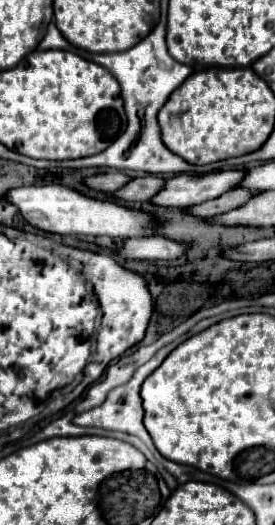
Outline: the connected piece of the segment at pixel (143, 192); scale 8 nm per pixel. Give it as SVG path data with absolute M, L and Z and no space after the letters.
M145 176L145 178L135 178L131 180L131 184L127 182L123 188L119 188L117 192L111 194L111 198L117 198L117 200L125 200L125 202L145 202L149 198L153 198L161 186L165 184L163 178L159 176Z

